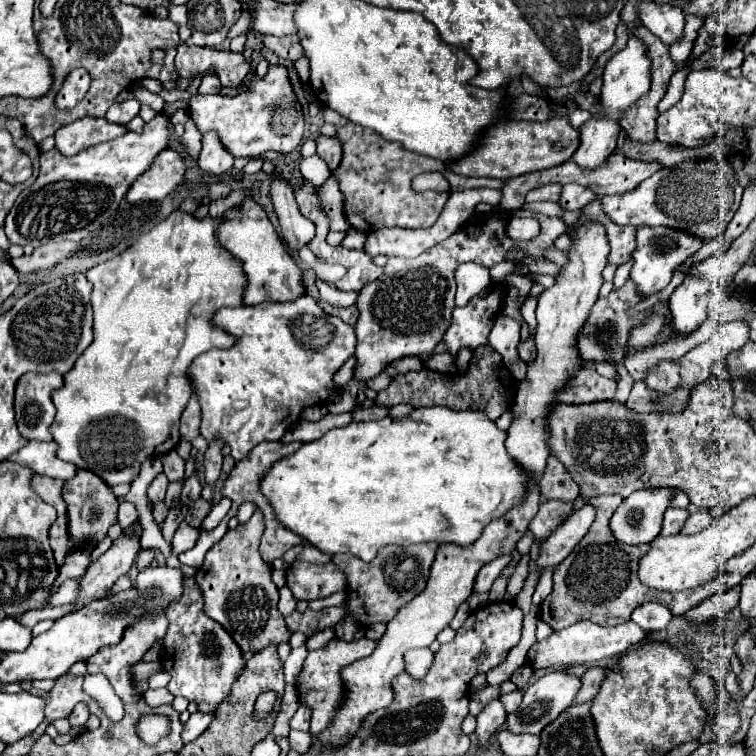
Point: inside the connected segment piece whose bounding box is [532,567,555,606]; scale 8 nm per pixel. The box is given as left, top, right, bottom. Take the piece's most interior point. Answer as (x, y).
(544, 587)

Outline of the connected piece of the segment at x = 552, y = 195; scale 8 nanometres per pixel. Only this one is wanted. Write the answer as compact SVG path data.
M546 184L546 186L540 186L540 188L536 188L536 190L530 190L530 192L526 194L526 202L528 202L528 204L536 201L558 202L560 192L562 192L562 186L560 186L560 184Z

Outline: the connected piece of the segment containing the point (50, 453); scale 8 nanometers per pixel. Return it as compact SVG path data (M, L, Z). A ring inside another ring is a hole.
M32 440L26 446L22 446L18 452L14 452L14 456L10 456L8 460L22 464L36 474L58 478L58 480L68 480L76 474L76 466L56 458L56 454L54 454L56 448L58 448L56 442Z

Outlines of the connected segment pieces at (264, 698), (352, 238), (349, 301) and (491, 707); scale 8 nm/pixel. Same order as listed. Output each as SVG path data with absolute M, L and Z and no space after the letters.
M271 689L263 691L255 703L254 718L256 718L256 720L266 718L266 716L272 712L272 708L274 708L274 704L276 704L277 697L278 694Z
M350 228L342 240L342 246L344 248L356 248L356 250L362 250L364 248L364 242L366 242L366 234L364 232L358 232L354 228Z
M316 280L316 286L320 290L320 298L332 306L340 306L340 308L350 308L350 306L356 306L356 300L358 300L358 292L342 292L334 286L328 286L326 282L320 282Z
M492 700L480 714L478 714L478 724L476 724L476 736L478 736L478 746L486 748L488 740L502 728L506 722L506 710L500 700Z

